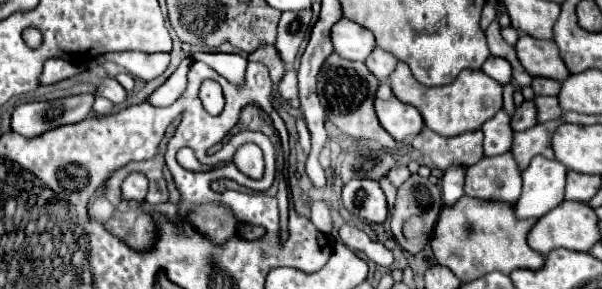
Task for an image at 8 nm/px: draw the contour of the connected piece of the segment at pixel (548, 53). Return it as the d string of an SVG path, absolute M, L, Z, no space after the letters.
M521 34L515 48L521 66L531 76L543 76L555 80L565 80L569 76L569 70L565 68L553 40L537 40L529 34Z

